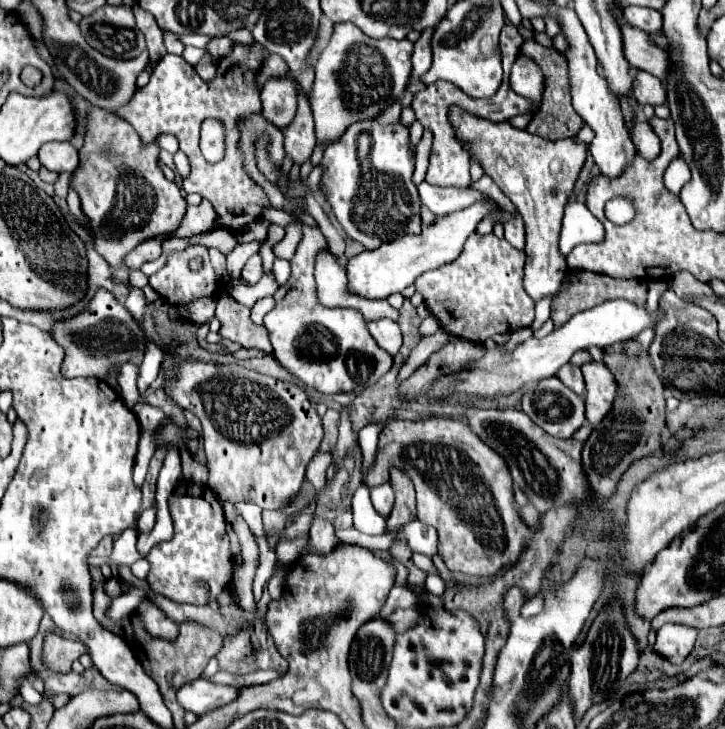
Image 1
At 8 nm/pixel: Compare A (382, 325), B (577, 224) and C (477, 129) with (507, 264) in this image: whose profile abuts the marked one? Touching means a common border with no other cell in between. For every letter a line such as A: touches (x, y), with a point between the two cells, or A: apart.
A: apart
B: apart
C: touches (522, 278)

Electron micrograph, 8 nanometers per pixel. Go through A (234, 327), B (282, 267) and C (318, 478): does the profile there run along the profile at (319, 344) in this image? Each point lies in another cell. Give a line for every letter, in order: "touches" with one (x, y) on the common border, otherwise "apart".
A: touches (269, 338)
B: touches (289, 275)
C: apart

